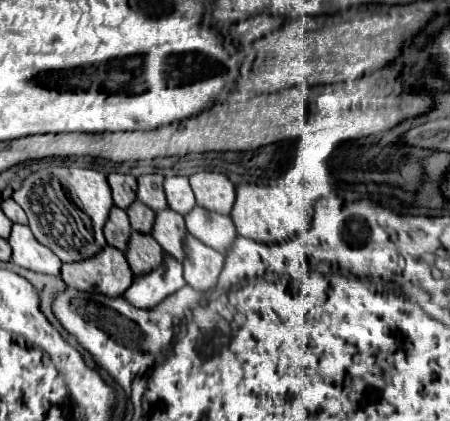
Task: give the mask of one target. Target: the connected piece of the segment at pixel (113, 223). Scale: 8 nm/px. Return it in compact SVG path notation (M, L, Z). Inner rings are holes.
M112 207L110 211L110 217L104 225L104 235L106 235L106 241L108 245L124 251L126 245L128 245L128 239L130 239L130 221L128 221L128 215L124 209L118 209L118 207Z

